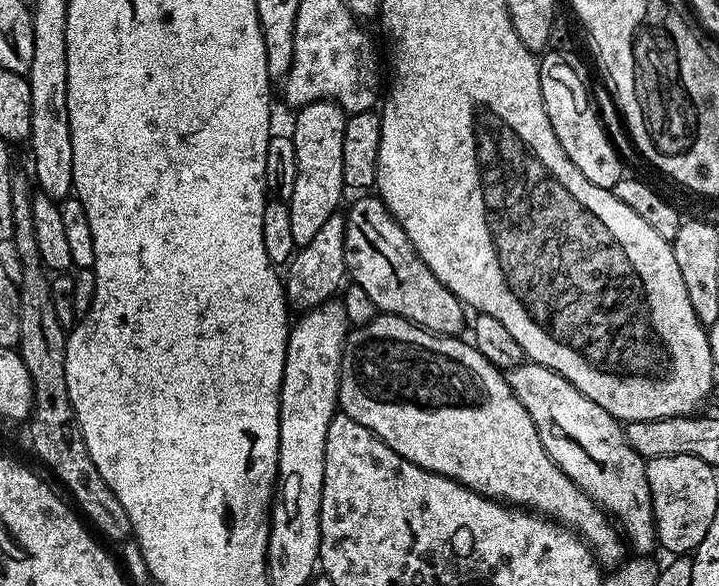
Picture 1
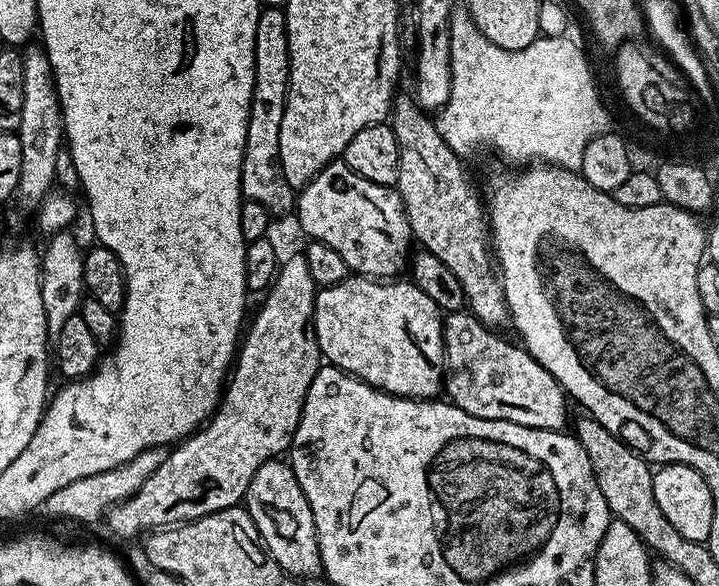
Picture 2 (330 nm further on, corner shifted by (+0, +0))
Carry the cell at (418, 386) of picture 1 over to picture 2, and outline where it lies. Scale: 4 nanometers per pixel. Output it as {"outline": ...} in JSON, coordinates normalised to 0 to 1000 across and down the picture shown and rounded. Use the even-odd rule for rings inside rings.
{"outline":[[[495,468],[485,476],[477,478],[474,485],[466,485],[458,491],[445,491],[439,500],[437,563],[439,565],[439,582],[445,592],[446,609],[449,609],[460,626],[473,628],[478,635],[484,635],[490,642],[498,643],[501,648],[508,648],[515,659],[520,659],[533,669],[540,669],[544,676],[563,676],[572,683],[599,683],[613,674],[613,616],[618,613],[618,549],[615,534],[612,524],[608,522],[602,512],[592,509],[592,502],[587,502],[587,495],[581,495],[577,485],[569,481],[566,476],[545,474],[535,481],[529,474],[513,474]]]}

